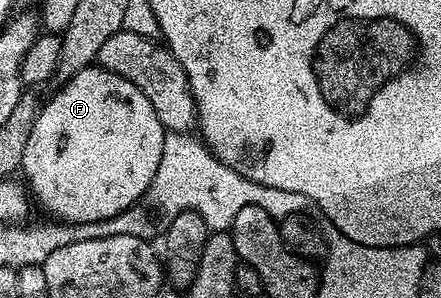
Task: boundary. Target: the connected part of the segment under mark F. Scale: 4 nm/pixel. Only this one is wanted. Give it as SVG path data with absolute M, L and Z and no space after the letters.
M99 66L84 68L59 87L41 107L34 130L30 130L26 154L22 154L22 176L28 179L26 184L35 203L40 203L53 221L68 224L112 219L147 197L162 159L166 130L146 94L134 82L126 82L126 78L110 70Z

